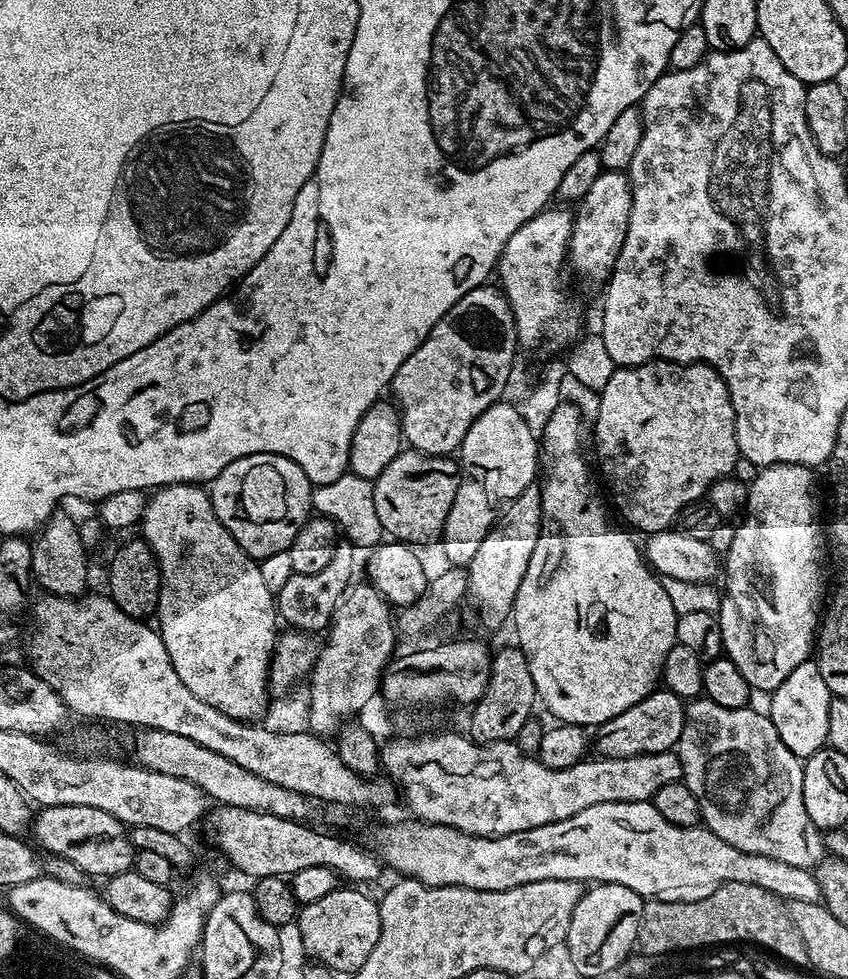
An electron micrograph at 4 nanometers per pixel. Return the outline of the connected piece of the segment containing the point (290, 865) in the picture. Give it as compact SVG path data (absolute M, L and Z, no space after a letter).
M216 806L205 815L202 828L208 831L216 848L237 868L251 878L261 876L282 876L291 878L298 870L307 870L309 866L326 866L334 870L337 876L356 886L364 886L367 880L376 880L380 876L382 864L371 851L359 848L348 840L331 836L328 832L319 832L316 828L307 828L307 823L298 820L278 818L274 814L242 810L238 806Z

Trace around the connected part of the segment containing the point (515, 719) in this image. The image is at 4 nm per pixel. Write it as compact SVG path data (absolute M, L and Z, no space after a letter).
M518 646L511 647L504 648L501 652L497 651L493 655L490 682L486 686L482 698L477 700L471 709L471 712L473 711L472 717L468 720L466 732L478 744L493 744L503 740L515 741L516 735L522 729L522 724L526 722L528 716L533 715L535 708L532 707L537 707L538 697L536 695L536 687L534 686L534 678L530 678L530 662L526 658L524 651Z

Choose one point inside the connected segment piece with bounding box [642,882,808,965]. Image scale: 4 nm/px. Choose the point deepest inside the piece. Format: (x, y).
(736, 910)

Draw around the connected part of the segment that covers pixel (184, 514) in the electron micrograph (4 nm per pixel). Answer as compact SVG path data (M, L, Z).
M167 484L165 488L155 489L147 497L144 516L140 519L138 528L139 531L144 531L141 532L142 539L147 542L150 550L156 556L157 562L160 563L160 601L154 616L155 619L160 619L158 631L166 646L166 654L170 654L170 662L174 662L174 670L178 670L178 678L182 678L182 686L186 686L186 690L190 690L190 694L194 694L194 698L202 698L202 702L206 702L206 706L210 706L214 710L222 710L222 714L226 714L232 720L259 721L268 711L270 705L268 669L272 666L272 653L276 651L278 639L276 601L274 593L266 590L266 582L262 579L259 563L244 553L242 546L238 546L238 542L230 534L230 530L226 530L226 526L222 526L222 522L218 522L218 518L214 514L212 497L199 484Z

